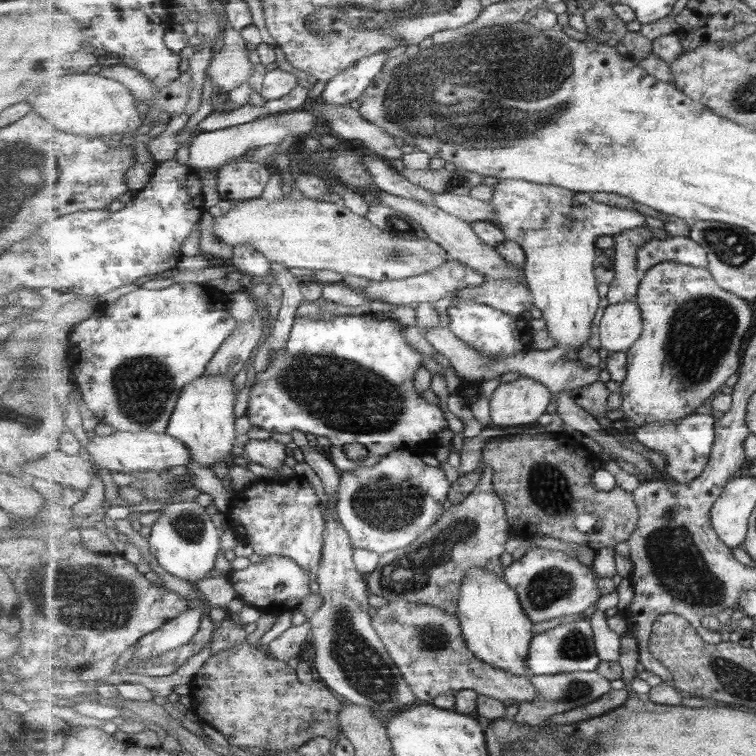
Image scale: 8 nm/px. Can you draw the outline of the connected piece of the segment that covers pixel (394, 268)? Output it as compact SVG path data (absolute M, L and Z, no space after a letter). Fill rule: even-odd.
M262 196L258 199L237 201L224 215L215 217L214 235L233 248L247 245L260 250L271 262L280 262L289 268L333 270L345 276L364 277L369 281L385 282L406 280L425 275L451 261L450 254L440 244L428 238L407 239L395 236L375 226L368 218L353 212L343 202L317 201L303 196L300 200L290 197L269 202Z

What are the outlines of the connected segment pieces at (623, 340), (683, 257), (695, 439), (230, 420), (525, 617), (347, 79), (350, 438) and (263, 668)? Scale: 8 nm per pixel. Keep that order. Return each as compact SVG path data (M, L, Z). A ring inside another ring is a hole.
M637 303L610 304L603 314L599 337L609 353L629 351L642 338L644 319Z
M668 235L662 240L654 238L638 252L638 267L644 275L656 264L667 261L679 261L699 268L705 268L709 264L706 248L690 236Z
M691 414L679 422L647 424L635 431L636 440L662 456L668 465L664 473L680 483L692 483L710 463L716 433L716 418L709 414Z
M203 376L194 380L193 383L188 384L179 397L176 404L174 415L171 418L166 434L181 440L183 444L190 450L191 460L213 468L217 462L226 462L231 460L233 454L233 446L236 445L235 438L237 438L237 428L235 416L235 388L233 388L233 379L226 378L226 376Z
M471 569L462 584L457 615L466 643L475 656L505 672L528 676L529 679L534 676L528 667L528 658L534 639L531 628L535 622L523 608L518 592L507 584L503 576L485 569Z
M382 50L378 54L364 58L355 66L347 68L341 72L333 81L327 83L324 91L321 93L324 100L329 104L345 104L353 100L358 100L363 93L373 83L373 78L380 74L387 62L387 51Z
M373 314L363 316L337 316L337 318L331 318L331 320L309 320L309 318L297 317L295 324L293 324L293 330L287 340L287 346L285 350L281 350L277 356L270 357L268 367L257 373L255 376L255 382L250 388L248 394L248 405L245 415L249 417L251 425L264 429L269 433L280 433L291 435L295 430L299 430L303 433L313 434L316 436L325 436L331 439L332 446L330 447L330 458L335 463L335 466L339 468L341 474L347 471L356 471L357 468L362 466L373 466L382 460L384 456L387 456L390 452L393 452L395 448L407 448L411 452L419 455L421 453L432 454L431 448L436 450L441 447L437 442L437 434L444 429L448 429L447 418L443 414L443 410L436 403L427 402L423 396L419 395L417 388L415 388L415 370L421 366L421 355L413 351L409 347L409 342L405 342L403 336L405 336L404 327L393 320L381 320L375 318ZM349 442L359 442L367 447L368 455L365 460L349 460L347 454L345 454L345 444Z
M247 642L211 655L203 668L195 675L190 688L190 709L195 711L207 725L222 732L228 742L244 750L260 748L286 752L307 744L316 736L326 736L335 740L342 732L340 712L345 701L320 679L311 684L303 684L295 668L284 660L272 657L268 651Z

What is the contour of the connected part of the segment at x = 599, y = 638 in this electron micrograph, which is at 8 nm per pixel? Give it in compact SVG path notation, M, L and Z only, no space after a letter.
M605 594L600 596L595 602L595 610L588 617L591 627L594 628L594 641L596 642L596 651L602 661L617 661L621 656L622 635L609 628L607 624L607 614L605 610L616 607L618 601L617 594Z

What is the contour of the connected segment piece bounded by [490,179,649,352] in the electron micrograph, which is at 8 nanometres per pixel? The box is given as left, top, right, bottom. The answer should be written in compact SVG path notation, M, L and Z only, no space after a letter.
M499 180L494 187L495 224L499 225L507 235L507 239L518 242L526 252L524 279L533 293L533 303L542 313L545 330L559 347L580 351L593 336L593 320L600 312L598 280L595 276L595 250L598 236L615 236L619 233L642 226L649 226L645 214L635 209L617 208L604 203L595 202L587 192L573 192L562 186L553 184L535 184L526 180Z

